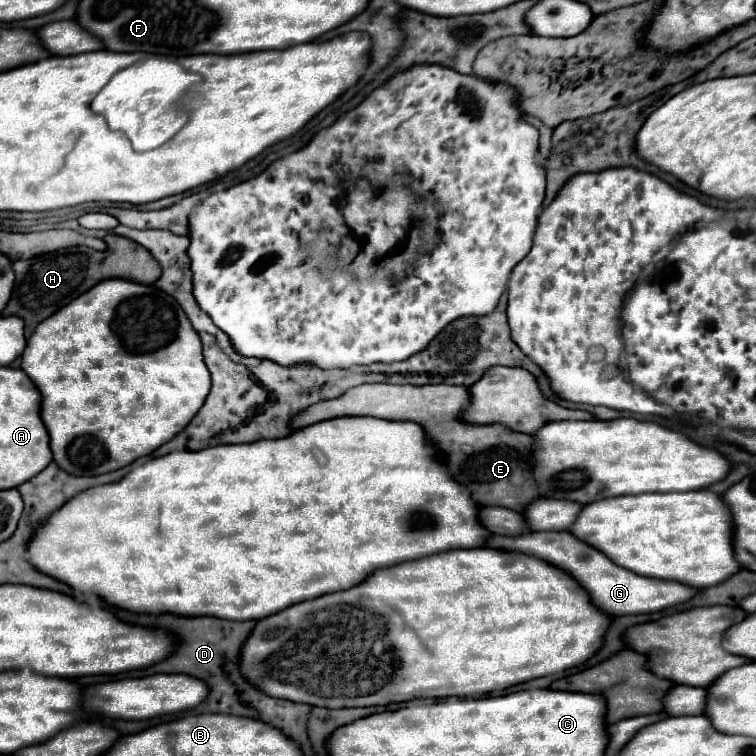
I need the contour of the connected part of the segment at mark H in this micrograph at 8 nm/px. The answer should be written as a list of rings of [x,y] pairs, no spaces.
[[[108,235],[108,237],[114,237],[114,249],[110,247],[108,251],[94,251],[90,247],[68,247],[68,249],[60,249],[60,251],[40,255],[34,259],[16,261],[14,263],[14,273],[16,273],[14,291],[2,315],[22,317],[26,325],[24,327],[26,337],[30,337],[40,321],[44,321],[46,317],[62,309],[74,297],[86,293],[90,287],[94,287],[98,281],[106,277],[124,277],[130,281],[146,283],[146,285],[152,285],[158,279],[162,271],[156,259],[142,245],[126,237],[118,237],[118,235]]]

